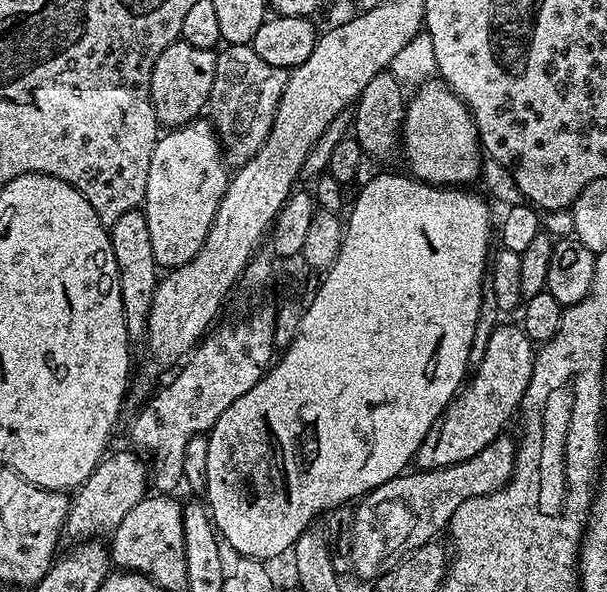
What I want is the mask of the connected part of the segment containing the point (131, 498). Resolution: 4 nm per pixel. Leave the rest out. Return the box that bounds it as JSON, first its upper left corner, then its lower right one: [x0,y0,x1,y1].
[65,450,149,540]

